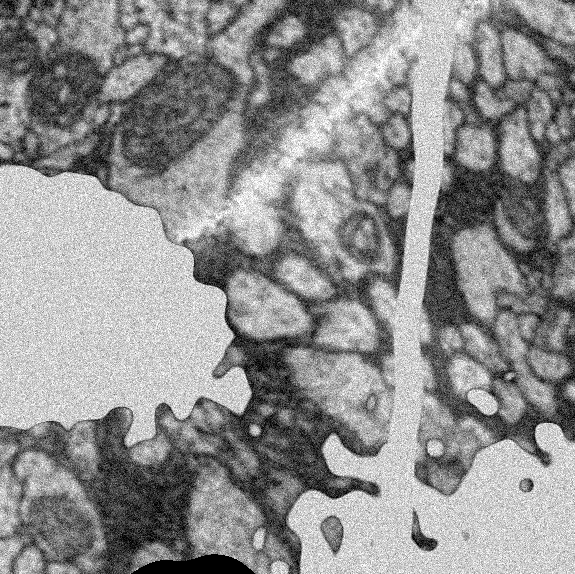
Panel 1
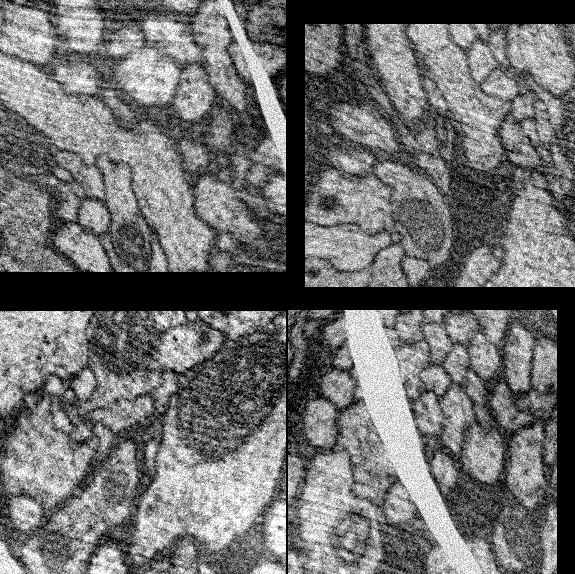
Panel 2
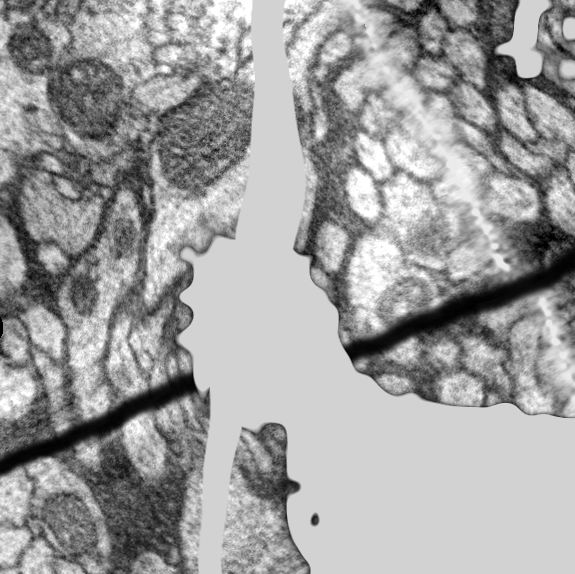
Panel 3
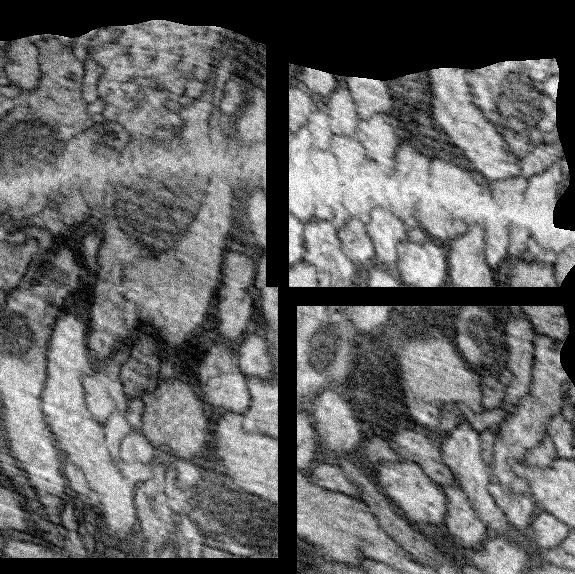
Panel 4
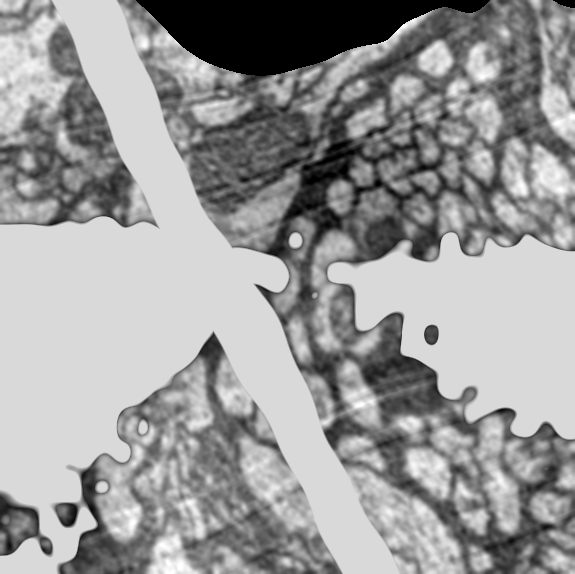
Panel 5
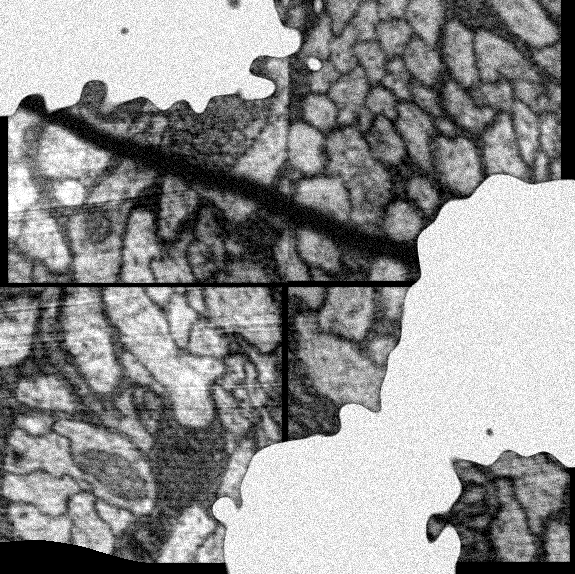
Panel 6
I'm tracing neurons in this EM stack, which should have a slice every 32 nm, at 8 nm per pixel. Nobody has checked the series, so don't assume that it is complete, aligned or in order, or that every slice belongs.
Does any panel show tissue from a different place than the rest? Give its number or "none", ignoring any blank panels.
none

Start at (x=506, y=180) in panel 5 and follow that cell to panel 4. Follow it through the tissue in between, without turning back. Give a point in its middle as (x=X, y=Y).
(x=412, y=167)

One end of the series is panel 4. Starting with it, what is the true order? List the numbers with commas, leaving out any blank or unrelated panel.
4, 6, 2, 1, 3, 5

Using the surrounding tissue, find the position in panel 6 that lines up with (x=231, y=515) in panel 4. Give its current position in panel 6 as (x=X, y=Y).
(x=309, y=417)

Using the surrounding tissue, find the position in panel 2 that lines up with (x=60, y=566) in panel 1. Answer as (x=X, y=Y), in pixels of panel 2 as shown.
(x=417, y=262)

